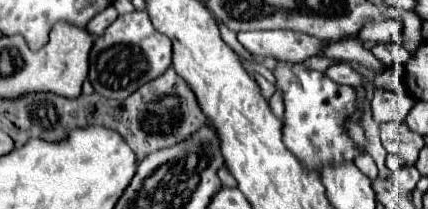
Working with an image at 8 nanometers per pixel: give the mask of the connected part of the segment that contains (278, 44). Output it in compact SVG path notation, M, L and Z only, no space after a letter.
M269 30L269 32L239 32L237 40L251 56L275 58L277 62L301 62L315 56L325 44L313 36L293 30Z

